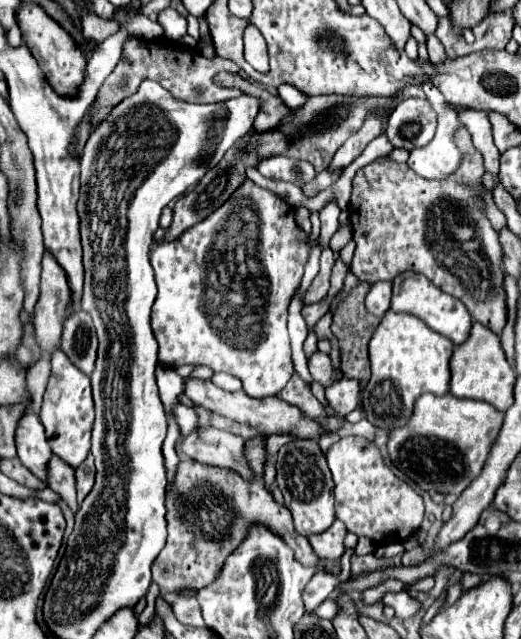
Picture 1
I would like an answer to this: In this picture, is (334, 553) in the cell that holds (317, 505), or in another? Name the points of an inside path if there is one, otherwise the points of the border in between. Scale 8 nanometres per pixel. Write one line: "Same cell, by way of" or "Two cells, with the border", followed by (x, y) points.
Two cells, with the border (308, 538), (310, 535), (326, 532), (332, 526), (332, 523), (334, 523), (334, 521), (337, 518)

